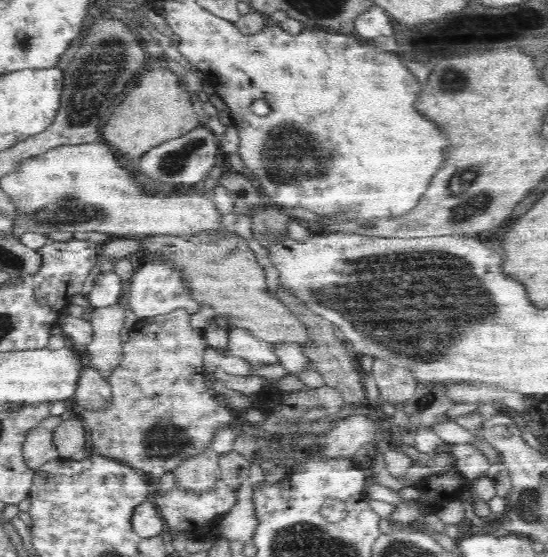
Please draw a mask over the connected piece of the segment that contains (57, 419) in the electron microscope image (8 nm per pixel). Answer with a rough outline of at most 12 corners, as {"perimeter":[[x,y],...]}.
{"perimeter":[[50,416],[27,432],[23,459],[37,471],[60,458],[52,434],[61,416]]}

